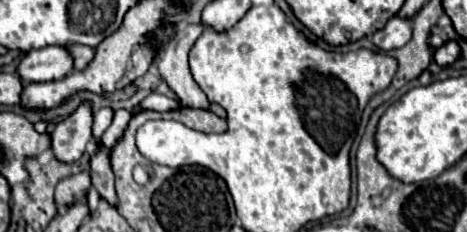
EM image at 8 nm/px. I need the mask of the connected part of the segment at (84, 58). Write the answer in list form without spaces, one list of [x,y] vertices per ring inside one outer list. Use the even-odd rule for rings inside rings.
[[[76,44],[76,46],[68,46],[68,50],[72,52],[72,56],[74,56],[74,68],[76,70],[84,70],[90,62],[92,62],[92,58],[94,58],[94,52],[96,52],[96,48],[90,48],[90,46],[80,46],[80,44]]]

